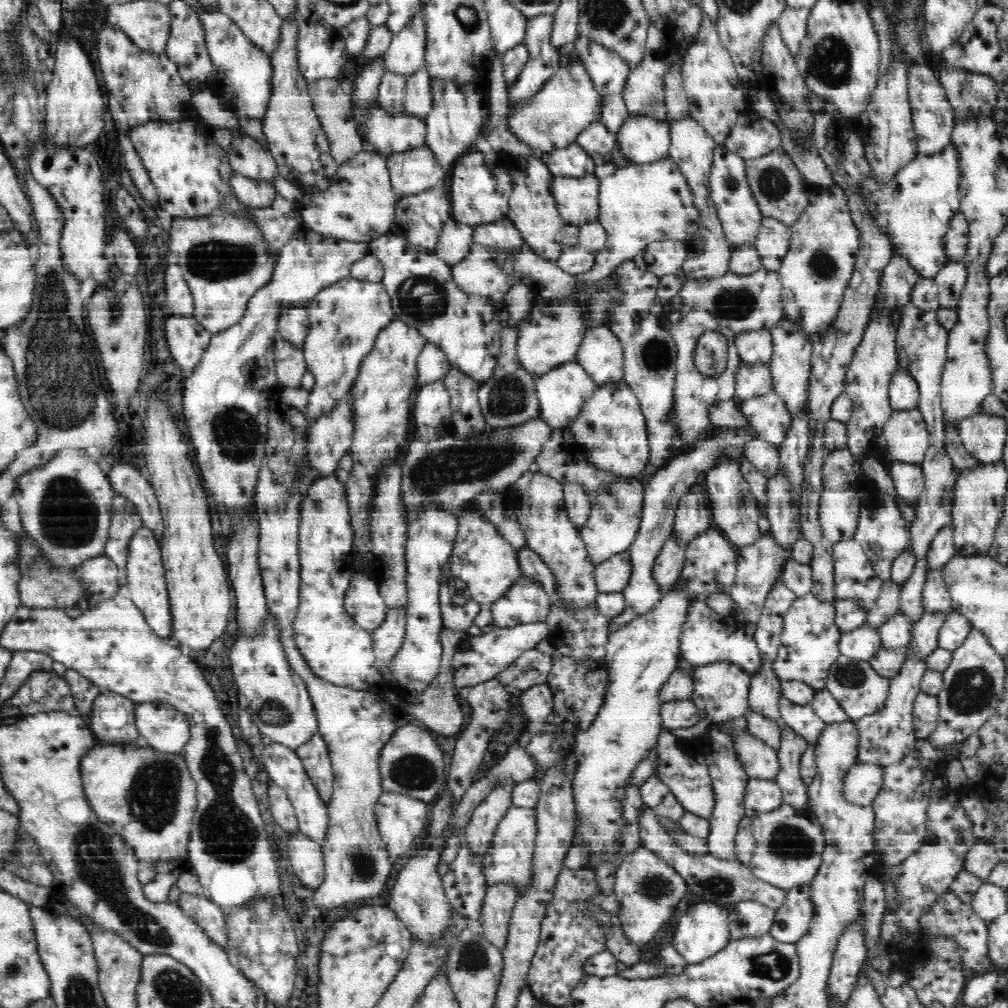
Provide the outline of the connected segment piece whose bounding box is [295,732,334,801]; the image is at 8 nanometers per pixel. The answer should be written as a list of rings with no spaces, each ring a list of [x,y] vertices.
[[[320,732],[312,736],[306,742],[307,744],[296,748],[295,752],[302,760],[304,769],[307,770],[319,795],[323,797],[323,800],[328,801],[334,788],[334,769],[332,769],[328,745],[319,734]]]

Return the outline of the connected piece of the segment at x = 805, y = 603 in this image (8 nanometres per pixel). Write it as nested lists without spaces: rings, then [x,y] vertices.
[[[812,593],[796,597],[783,618],[781,642],[772,664],[774,675],[782,681],[799,681],[811,685],[816,691],[825,690],[828,670],[841,655],[840,629],[835,625],[835,606],[830,601],[817,599]]]

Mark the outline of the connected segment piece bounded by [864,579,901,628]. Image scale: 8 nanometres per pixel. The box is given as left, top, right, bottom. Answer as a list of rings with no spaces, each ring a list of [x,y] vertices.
[[[886,579],[882,582],[880,596],[876,604],[867,612],[864,624],[871,628],[882,626],[887,620],[890,620],[894,614],[899,612],[899,594],[901,583]]]

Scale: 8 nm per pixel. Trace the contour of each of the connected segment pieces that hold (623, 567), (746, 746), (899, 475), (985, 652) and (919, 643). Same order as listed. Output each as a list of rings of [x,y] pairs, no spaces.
[[[628,551],[611,556],[598,567],[594,567],[594,581],[598,593],[620,592],[626,588],[632,572],[631,558]]]
[[[746,717],[718,723],[731,732],[738,759],[749,778],[766,778],[774,781],[780,771],[777,751],[748,732]]]
[[[890,462],[888,472],[892,477],[894,489],[904,500],[904,504],[915,507],[919,502],[919,497],[924,496],[924,490],[926,490],[923,468],[920,463]]]
[[[972,627],[966,640],[953,650],[953,657],[943,674],[945,689],[938,695],[939,724],[938,729],[930,736],[935,750],[946,744],[960,745],[997,712],[998,703],[1004,698],[1006,684],[1006,662],[996,655],[996,649],[988,643],[982,631]]]
[[[925,612],[913,624],[910,649],[925,663],[927,654],[938,647],[937,638],[949,612]]]

